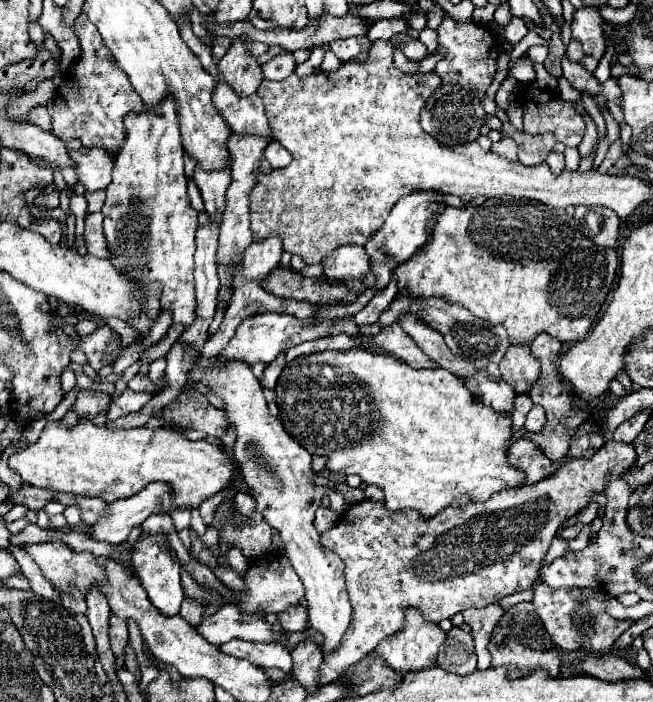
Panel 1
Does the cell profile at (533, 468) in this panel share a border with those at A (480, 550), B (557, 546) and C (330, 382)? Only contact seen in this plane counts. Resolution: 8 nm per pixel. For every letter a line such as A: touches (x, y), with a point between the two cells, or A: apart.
A: touches (546, 477)
B: apart
C: touches (515, 466)

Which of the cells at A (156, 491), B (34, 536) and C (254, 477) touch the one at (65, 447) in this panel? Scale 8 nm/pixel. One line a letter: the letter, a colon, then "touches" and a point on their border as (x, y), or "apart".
A: touches (143, 488)
B: apart
C: touches (236, 461)

